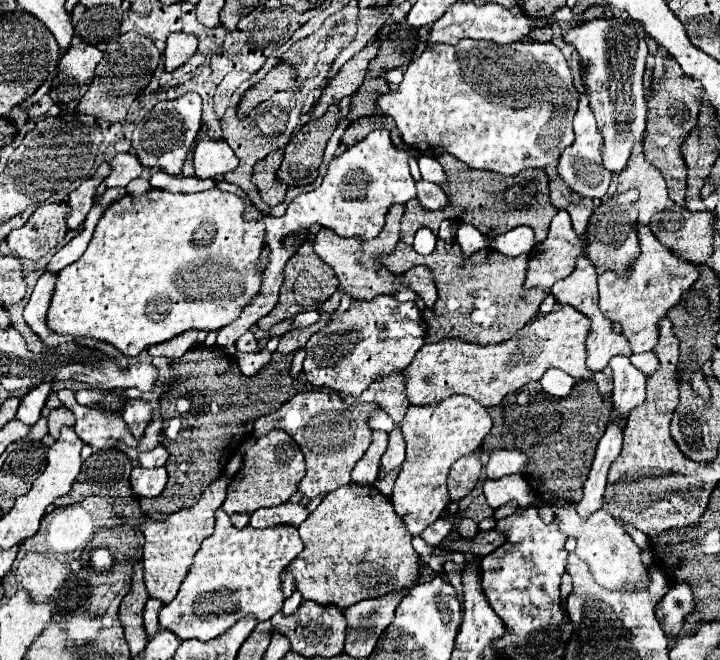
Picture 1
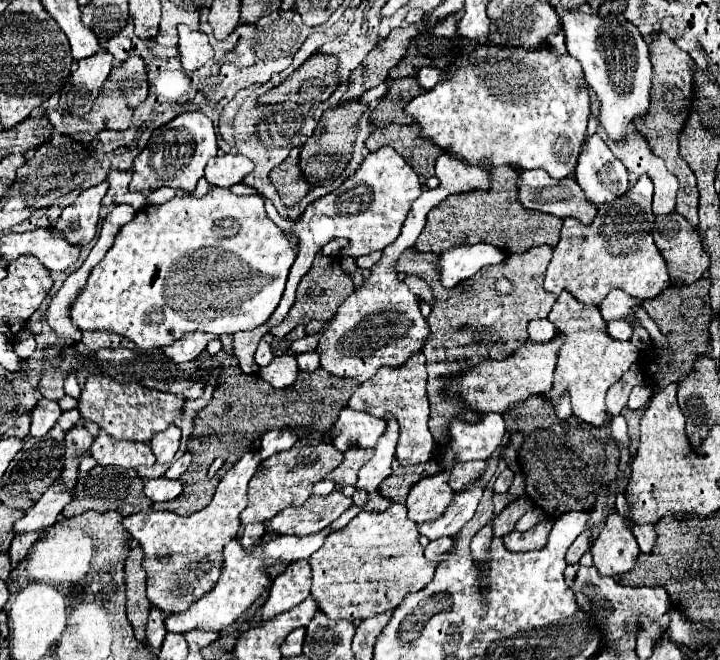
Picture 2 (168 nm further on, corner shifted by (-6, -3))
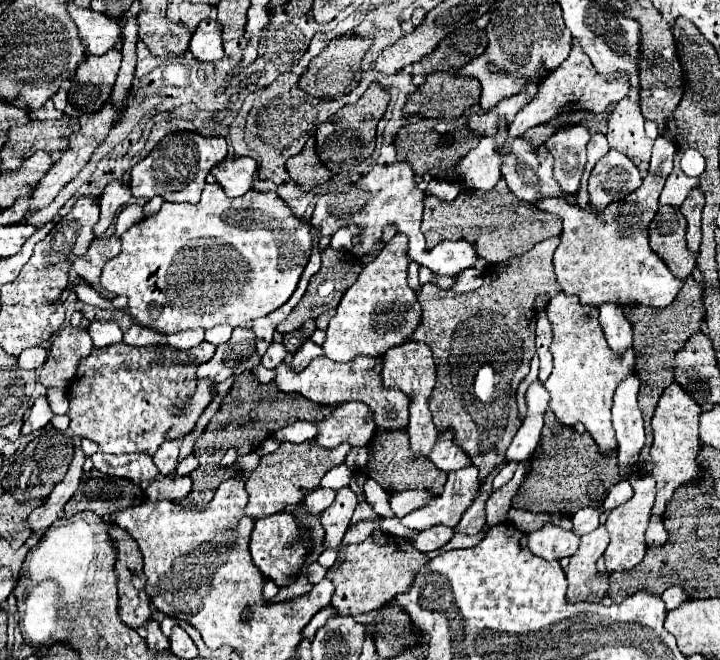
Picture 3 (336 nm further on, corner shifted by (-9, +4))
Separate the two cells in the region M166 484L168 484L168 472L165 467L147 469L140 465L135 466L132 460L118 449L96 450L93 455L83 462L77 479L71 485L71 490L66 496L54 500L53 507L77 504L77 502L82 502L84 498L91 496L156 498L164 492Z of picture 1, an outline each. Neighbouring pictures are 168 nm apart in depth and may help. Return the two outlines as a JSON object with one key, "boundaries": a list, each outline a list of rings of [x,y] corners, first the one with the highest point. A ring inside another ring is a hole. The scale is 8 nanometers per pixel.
{"boundaries":[[[[109,449],[104,451],[98,451],[91,455],[83,462],[82,468],[77,476],[77,479],[73,481],[71,490],[66,496],[59,497],[53,502],[53,507],[65,507],[77,502],[82,502],[84,498],[91,496],[104,496],[104,497],[134,497],[133,489],[130,484],[131,472],[134,468],[132,460],[124,454],[124,452],[118,449]]],[[[136,465],[131,472],[130,484],[136,497],[156,498],[164,492],[168,484],[167,469],[147,469]]]]}

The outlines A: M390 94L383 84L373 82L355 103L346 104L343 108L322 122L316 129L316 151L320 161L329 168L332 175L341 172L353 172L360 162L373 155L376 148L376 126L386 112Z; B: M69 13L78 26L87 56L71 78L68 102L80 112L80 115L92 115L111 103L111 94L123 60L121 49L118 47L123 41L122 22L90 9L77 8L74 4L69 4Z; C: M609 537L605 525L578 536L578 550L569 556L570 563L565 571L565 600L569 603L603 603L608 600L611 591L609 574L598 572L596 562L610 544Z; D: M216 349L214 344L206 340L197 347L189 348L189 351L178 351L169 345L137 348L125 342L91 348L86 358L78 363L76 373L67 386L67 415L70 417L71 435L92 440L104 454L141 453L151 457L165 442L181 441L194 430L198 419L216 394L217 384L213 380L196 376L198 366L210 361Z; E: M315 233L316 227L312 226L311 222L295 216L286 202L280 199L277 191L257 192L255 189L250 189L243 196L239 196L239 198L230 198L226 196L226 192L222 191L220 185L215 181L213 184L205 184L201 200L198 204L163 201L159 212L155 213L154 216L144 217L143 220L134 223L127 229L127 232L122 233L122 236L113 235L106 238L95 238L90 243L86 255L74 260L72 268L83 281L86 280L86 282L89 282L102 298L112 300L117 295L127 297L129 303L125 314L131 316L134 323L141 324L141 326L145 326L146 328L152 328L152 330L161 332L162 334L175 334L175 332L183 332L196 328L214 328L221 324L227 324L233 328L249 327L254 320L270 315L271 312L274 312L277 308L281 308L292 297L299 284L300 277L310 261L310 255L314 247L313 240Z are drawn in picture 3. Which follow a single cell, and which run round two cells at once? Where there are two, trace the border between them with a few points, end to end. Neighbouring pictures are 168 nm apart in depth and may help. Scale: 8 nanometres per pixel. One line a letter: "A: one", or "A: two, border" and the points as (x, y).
A: one
B: two, border (117, 47), (114, 46), (104, 53), (87, 55)
C: one
D: one
E: two, border (119, 237), (119, 251), (103, 265), (99, 277), (99, 284), (109, 293), (116, 295)

